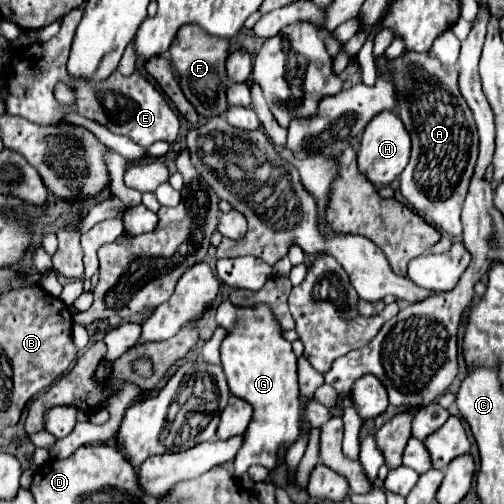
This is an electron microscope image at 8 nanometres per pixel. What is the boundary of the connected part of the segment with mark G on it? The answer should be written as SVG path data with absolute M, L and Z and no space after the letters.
M224 300L216 308L216 322L220 326L226 326L230 332L222 340L220 348L222 368L228 378L230 392L232 396L246 400L254 408L242 448L234 458L234 475L240 478L240 474L252 464L276 468L280 464L278 450L282 446L290 448L296 442L300 426L300 392L296 376L296 356L292 352L292 346L282 338L282 328L274 320L268 306L240 308L234 306L230 300Z

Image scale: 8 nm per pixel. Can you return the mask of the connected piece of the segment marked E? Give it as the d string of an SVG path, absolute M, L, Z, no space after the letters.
M118 70L104 82L78 82L76 88L76 112L106 126L110 132L128 136L140 146L150 146L158 140L172 144L178 136L180 122L160 90L156 90L142 74L134 72L132 76L122 76Z

